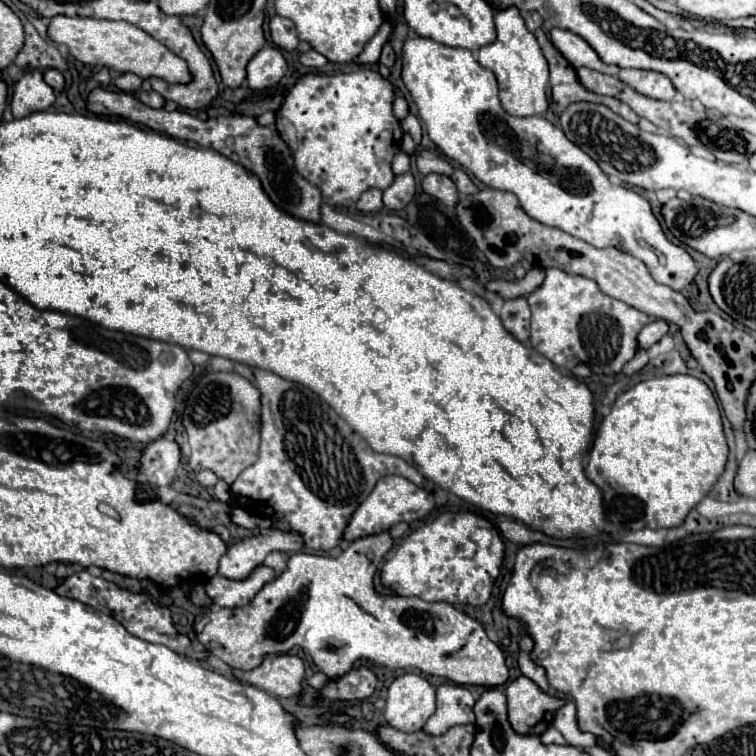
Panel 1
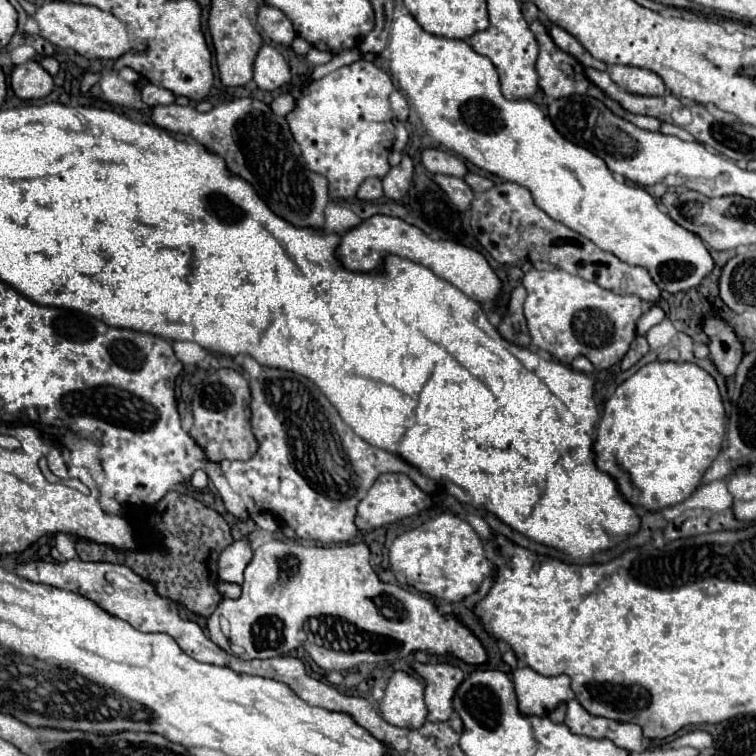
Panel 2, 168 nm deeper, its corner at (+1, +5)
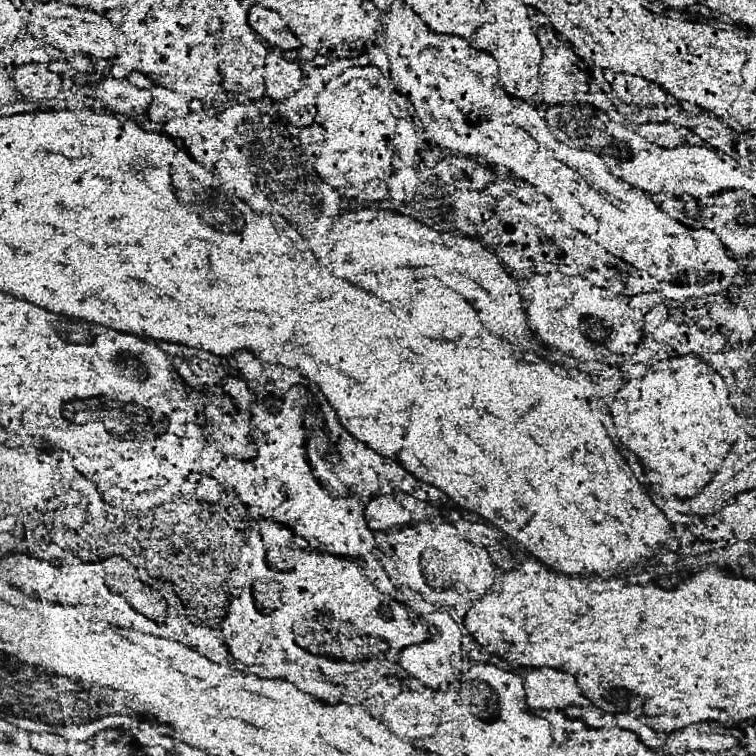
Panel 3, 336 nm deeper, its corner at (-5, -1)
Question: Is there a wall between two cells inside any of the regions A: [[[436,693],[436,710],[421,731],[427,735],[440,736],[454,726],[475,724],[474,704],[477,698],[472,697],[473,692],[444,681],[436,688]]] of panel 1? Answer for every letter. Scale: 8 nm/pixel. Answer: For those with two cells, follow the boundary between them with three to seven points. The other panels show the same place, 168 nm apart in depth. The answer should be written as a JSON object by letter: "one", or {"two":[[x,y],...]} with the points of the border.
{"A":"one"}

